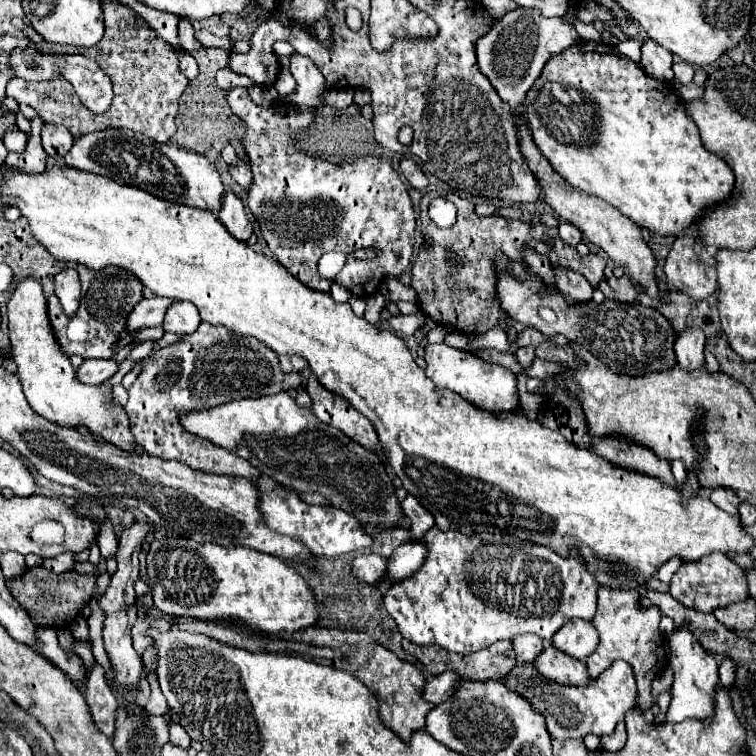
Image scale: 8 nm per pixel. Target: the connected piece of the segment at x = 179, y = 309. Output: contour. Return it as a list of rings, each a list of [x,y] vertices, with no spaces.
[[[174,301],[164,317],[164,331],[170,333],[194,333],[200,325],[200,315],[194,303]]]

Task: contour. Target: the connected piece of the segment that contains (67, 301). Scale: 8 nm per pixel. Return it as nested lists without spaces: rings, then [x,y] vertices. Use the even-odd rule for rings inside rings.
[[[66,269],[62,273],[58,273],[58,277],[54,277],[56,283],[56,295],[62,303],[62,309],[68,317],[74,317],[81,300],[81,284],[79,276],[74,269]]]

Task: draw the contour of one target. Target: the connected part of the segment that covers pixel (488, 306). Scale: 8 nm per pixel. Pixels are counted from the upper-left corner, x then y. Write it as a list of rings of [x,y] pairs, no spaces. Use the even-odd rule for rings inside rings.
[[[428,191],[422,197],[420,203],[420,223],[422,223],[422,233],[428,235],[434,241],[432,251],[420,251],[420,255],[414,261],[412,267],[412,287],[418,293],[418,303],[420,309],[434,319],[438,325],[442,325],[446,331],[460,331],[466,335],[476,335],[476,333],[484,333],[488,329],[492,329],[496,325],[498,319],[504,317],[500,305],[494,299],[494,283],[496,283],[496,271],[494,271],[494,253],[500,249],[504,251],[510,259],[514,261],[522,261],[522,245],[528,243],[530,247],[534,247],[538,253],[546,255],[552,265],[562,265],[574,271],[580,271],[592,287],[598,285],[598,281],[604,279],[604,267],[606,261],[598,255],[578,255],[576,247],[566,245],[560,235],[558,229],[550,229],[542,223],[538,223],[536,227],[532,227],[530,223],[522,223],[522,221],[510,221],[510,219],[502,219],[502,217],[478,217],[474,213],[474,207],[470,201],[460,199],[456,195],[450,197],[450,201],[458,207],[466,207],[466,273],[462,273],[462,267],[450,267],[448,263],[448,251],[454,251],[458,257],[462,257],[462,217],[458,217],[456,225],[450,229],[440,229],[432,223],[432,219],[428,217],[428,205],[430,201],[438,197],[436,191]],[[550,235],[554,239],[554,245],[548,245],[542,237]]]

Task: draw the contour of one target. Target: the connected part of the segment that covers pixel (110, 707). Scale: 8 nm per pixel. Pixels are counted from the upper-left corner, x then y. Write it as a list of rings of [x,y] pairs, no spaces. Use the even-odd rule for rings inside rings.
[[[96,663],[88,675],[88,693],[86,701],[92,709],[92,717],[96,721],[96,727],[104,731],[104,735],[114,733],[114,709],[116,709],[116,699],[112,689],[106,683],[104,669]]]

